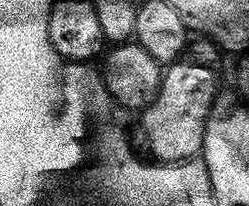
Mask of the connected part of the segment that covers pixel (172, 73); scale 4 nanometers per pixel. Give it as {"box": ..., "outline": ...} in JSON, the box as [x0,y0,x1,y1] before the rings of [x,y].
{"box":[138,39,219,163],"outline":[[[198,39],[202,41],[189,42],[188,47],[183,48],[181,55],[175,61],[165,66],[162,74],[162,82],[158,88],[158,94],[152,99],[152,103],[141,110],[138,121],[138,129],[142,132],[142,145],[147,149],[149,156],[155,161],[163,163],[167,161],[189,161],[197,158],[202,151],[204,143],[204,127],[214,107],[218,93],[218,52],[219,46],[210,39]]]}

